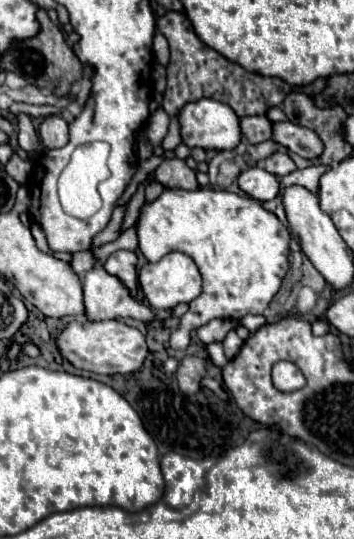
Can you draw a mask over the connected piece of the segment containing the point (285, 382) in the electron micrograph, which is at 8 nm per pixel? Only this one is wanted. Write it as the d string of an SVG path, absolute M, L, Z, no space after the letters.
M278 361L274 365L274 369L272 369L272 381L274 381L274 385L280 391L286 391L286 393L296 391L296 389L300 389L306 383L302 371L294 363L290 363L290 361Z

